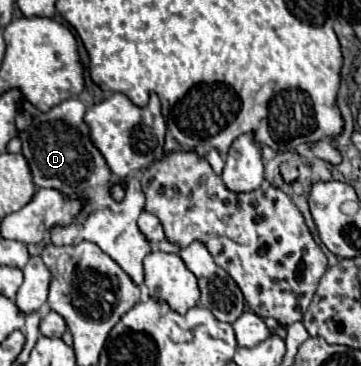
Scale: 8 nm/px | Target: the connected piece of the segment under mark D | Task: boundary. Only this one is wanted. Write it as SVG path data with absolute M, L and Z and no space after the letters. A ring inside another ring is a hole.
M68 99L50 109L48 113L42 113L34 117L32 127L26 131L20 131L22 137L22 153L30 161L32 177L38 187L50 187L50 189L62 189L62 193L68 193L72 197L84 197L88 203L82 209L82 215L76 223L64 227L64 229L52 229L50 239L54 245L76 245L78 241L94 241L98 247L110 255L136 285L144 283L144 257L152 251L148 239L138 229L138 215L144 211L146 197L142 193L142 185L136 177L126 177L128 189L122 203L116 203L108 189L112 183L110 169L100 155L100 151L92 145L88 135L88 125L84 123L84 103L78 99Z

